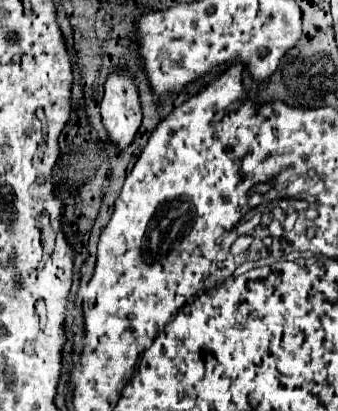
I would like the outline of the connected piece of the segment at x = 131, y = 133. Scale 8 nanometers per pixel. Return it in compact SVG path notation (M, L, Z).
M111 74L105 82L101 116L111 144L117 148L117 154L123 154L135 140L141 126L139 94L127 74Z

